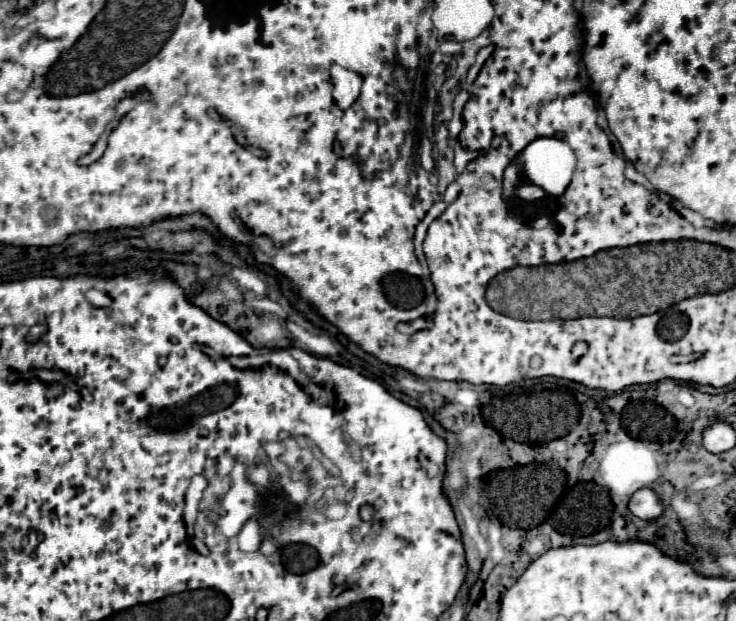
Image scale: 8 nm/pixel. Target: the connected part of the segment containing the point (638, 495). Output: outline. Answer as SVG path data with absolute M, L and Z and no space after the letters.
M641 488L631 496L629 510L641 520L653 520L653 518L663 514L663 504L661 504L661 500L657 498L657 494L653 490Z

